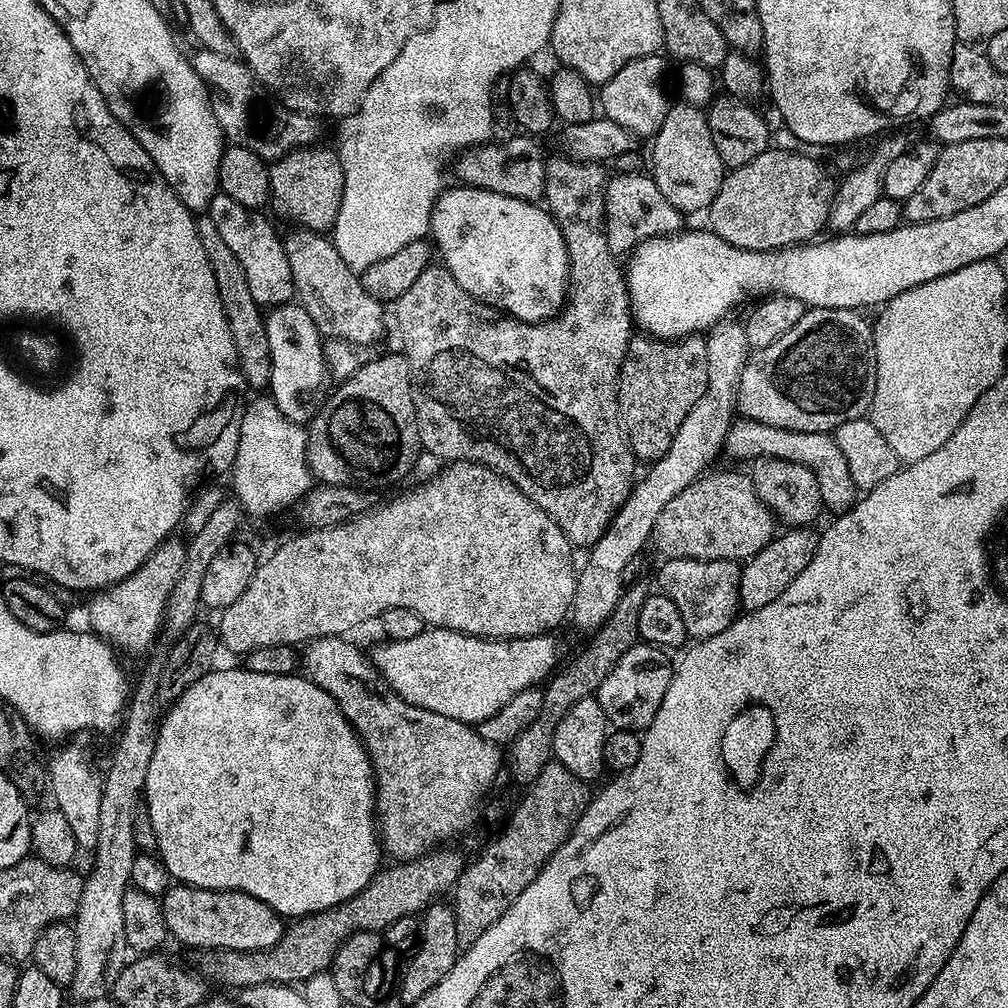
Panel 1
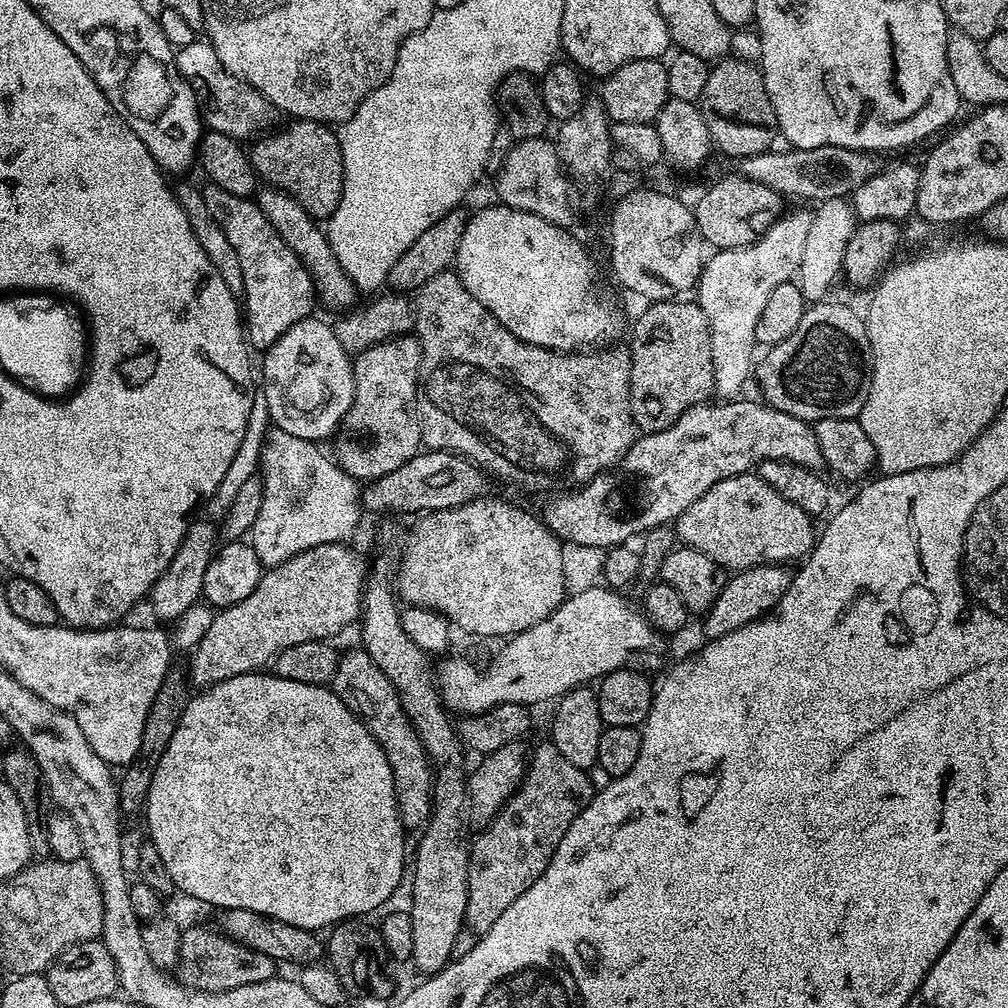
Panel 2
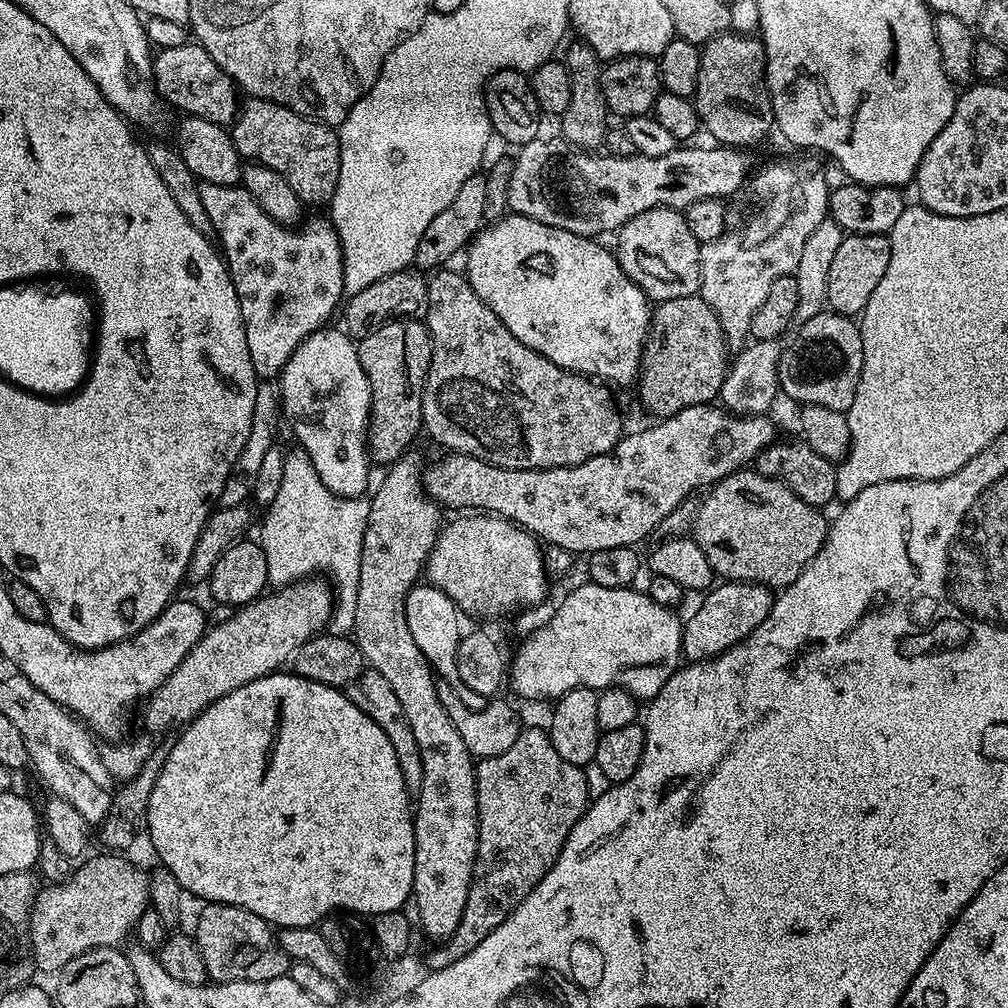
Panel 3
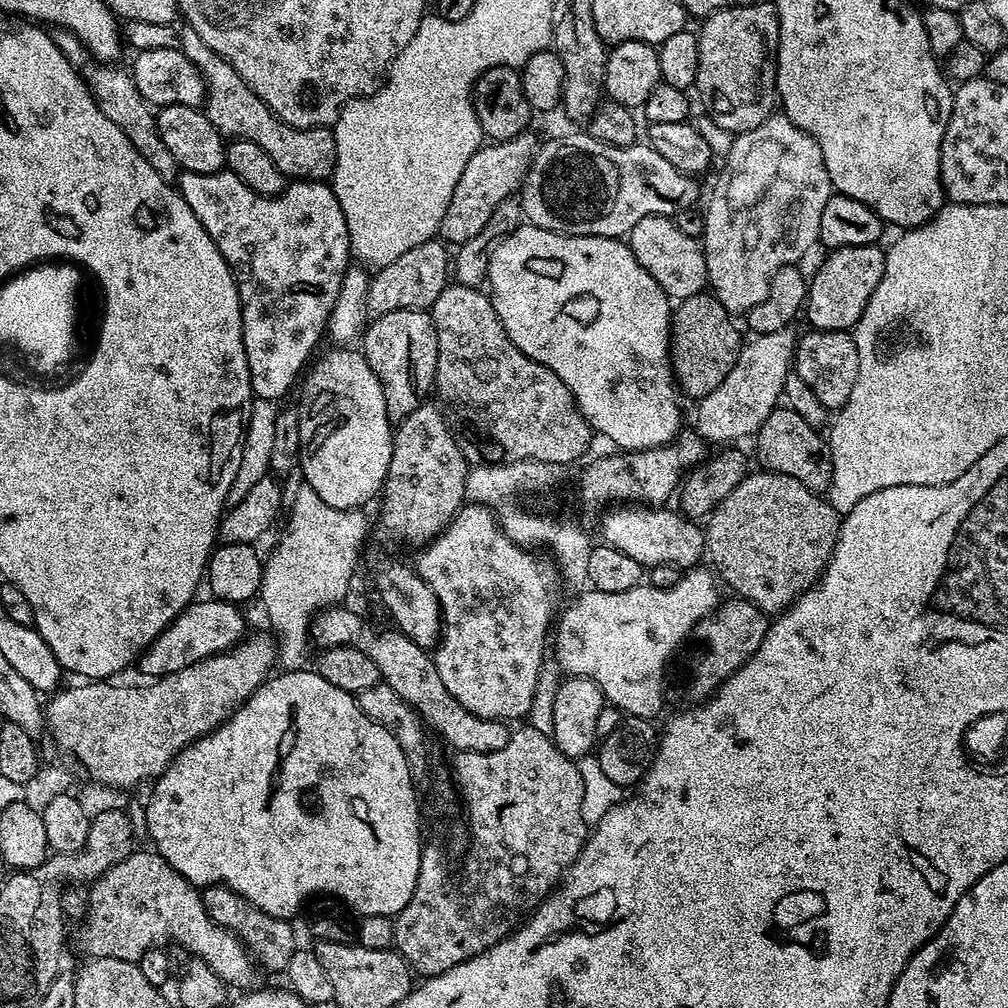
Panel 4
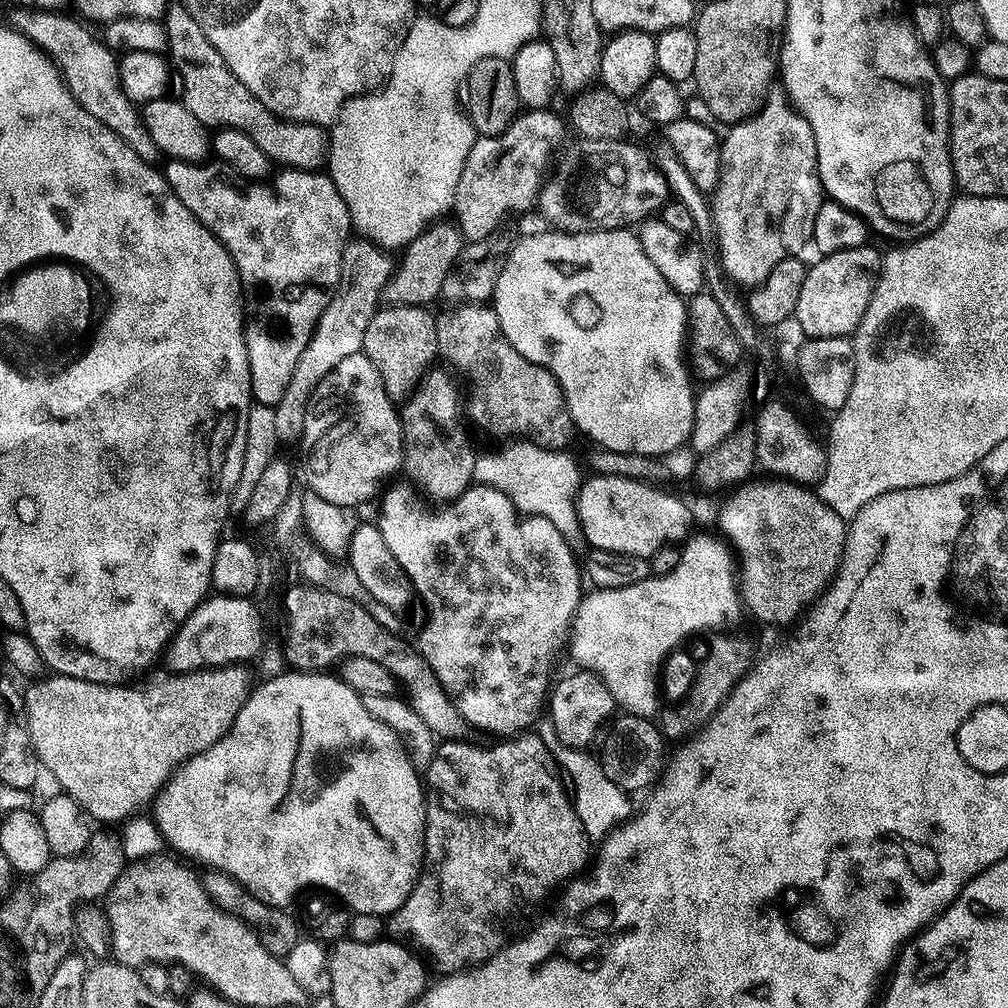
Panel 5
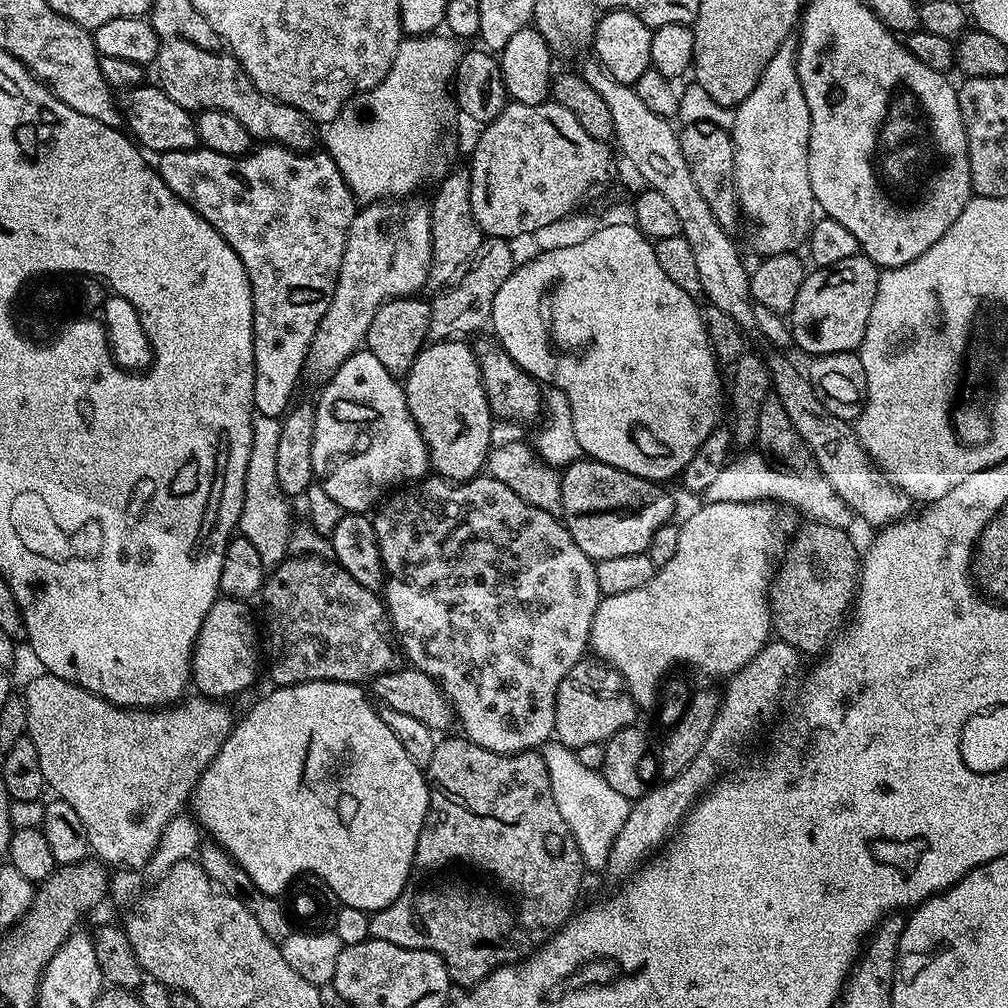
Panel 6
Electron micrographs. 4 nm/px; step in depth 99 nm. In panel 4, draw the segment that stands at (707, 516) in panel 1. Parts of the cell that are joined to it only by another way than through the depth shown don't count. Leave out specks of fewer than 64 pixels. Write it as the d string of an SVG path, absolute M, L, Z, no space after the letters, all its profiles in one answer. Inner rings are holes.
M752 470L707 517L704 546L707 559L712 559L711 567L723 583L725 580L736 591L733 593L739 599L750 601L766 614L784 614L825 575L841 527L841 513L835 512L823 495L806 490L790 474Z

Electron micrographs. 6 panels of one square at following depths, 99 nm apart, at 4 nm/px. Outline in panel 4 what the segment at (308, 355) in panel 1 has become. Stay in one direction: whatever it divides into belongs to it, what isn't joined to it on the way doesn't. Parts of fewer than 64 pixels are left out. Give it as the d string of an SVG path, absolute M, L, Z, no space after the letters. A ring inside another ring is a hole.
M336 346L333 349L333 352L326 353L316 365L313 363L307 369L306 375L302 380L304 389L300 392L300 404L298 403L298 411L300 413L300 463L298 468L301 473L304 471L303 483L307 487L312 488L314 494L318 494L318 498L322 498L322 502L326 502L326 506L334 506L338 510L360 510L365 507L363 504L370 503L372 499L375 501L381 495L384 487L384 479L390 470L394 424L388 418L386 398L384 397L382 386L374 374L374 370L370 370L370 366L364 361L363 351L356 350L356 352L351 352L353 349L348 346Z

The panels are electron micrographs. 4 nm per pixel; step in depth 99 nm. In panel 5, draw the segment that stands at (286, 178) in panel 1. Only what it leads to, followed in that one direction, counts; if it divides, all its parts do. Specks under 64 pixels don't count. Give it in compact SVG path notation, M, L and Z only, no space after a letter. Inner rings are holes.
M169 3L162 23L168 35L171 67L174 72L176 67L176 72L180 75L179 99L186 106L186 110L190 110L194 118L198 118L198 122L212 130L242 130L242 134L248 135L269 160L284 168L301 168L304 172L315 172L327 165L329 133L321 125L284 120L266 110L266 106L262 106L262 102L258 102L258 98L254 98L254 94L250 94L250 90L246 90L246 86L242 86L242 82L234 78L222 54L214 50L210 38L202 34L202 26L194 22L190 10L186 10L183 3Z

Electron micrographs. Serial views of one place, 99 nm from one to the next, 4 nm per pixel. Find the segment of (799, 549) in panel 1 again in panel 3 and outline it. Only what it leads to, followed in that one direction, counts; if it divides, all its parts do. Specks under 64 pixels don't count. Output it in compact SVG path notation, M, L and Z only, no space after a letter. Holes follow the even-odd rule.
M730 580L717 583L704 598L697 606L696 613L686 620L682 628L682 656L688 662L707 661L728 648L737 647L741 640L747 640L749 634L756 632L758 626L762 626L766 618L772 615L774 592L766 584Z

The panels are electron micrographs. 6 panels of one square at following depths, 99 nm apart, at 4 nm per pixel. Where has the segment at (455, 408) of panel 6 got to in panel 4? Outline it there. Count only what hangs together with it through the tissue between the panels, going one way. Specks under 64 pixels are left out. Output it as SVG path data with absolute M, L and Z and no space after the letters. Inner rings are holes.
M421 402L412 412L407 416L406 419L399 421L395 425L394 435L392 438L392 457L390 458L390 470L386 474L384 479L384 487L382 489L382 499L379 501L380 504L380 524L384 527L384 532L392 540L397 540L400 544L416 544L415 546L423 546L429 544L435 536L439 536L445 528L448 527L449 522L456 516L457 512L460 511L462 505L465 503L464 499L464 487L466 486L467 474L470 469L470 461L464 454L461 441L456 441L456 436L453 425L450 423L449 417L446 415L443 407L439 403L433 402Z

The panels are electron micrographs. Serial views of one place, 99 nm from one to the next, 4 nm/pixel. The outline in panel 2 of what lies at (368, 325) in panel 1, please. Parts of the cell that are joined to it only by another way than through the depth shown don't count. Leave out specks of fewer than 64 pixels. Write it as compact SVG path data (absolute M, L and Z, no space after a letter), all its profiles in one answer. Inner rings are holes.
M261 187L255 193L254 199L264 217L270 222L270 226L274 226L274 230L278 230L278 238L282 238L282 242L286 242L286 246L290 246L290 250L294 250L294 254L312 275L319 303L325 304L328 308L351 309L357 303L358 293L350 282L346 270L342 270L342 262L338 262L328 241L327 231L293 196L286 194L281 188Z

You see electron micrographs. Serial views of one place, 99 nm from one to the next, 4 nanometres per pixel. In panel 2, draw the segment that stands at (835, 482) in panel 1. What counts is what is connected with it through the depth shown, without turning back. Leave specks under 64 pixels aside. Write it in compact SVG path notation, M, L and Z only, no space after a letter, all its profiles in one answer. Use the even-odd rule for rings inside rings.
M732 398L727 402L716 402L720 404L713 408L708 402L695 404L692 408L687 408L678 422L674 422L666 430L637 435L630 450L620 461L618 471L600 472L587 484L561 491L564 492L561 496L554 497L552 504L546 505L544 512L542 511L544 525L559 536L561 541L609 550L627 545L631 536L639 537L651 528L672 524L691 504L698 502L698 498L702 498L702 494L706 494L710 486L731 476L752 472L763 460L785 460L809 468L811 472L825 471L822 449L809 421L771 408L759 399L744 399Z

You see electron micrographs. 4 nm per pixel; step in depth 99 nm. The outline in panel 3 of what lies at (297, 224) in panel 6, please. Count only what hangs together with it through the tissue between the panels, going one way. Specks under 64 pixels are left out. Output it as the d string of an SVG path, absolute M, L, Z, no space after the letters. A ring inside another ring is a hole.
M201 183L200 192L215 235L220 235L219 247L238 294L256 375L279 377L290 354L311 332L331 321L336 303L338 308L345 295L344 255L336 229L324 223L296 232L300 230L274 222L243 186Z

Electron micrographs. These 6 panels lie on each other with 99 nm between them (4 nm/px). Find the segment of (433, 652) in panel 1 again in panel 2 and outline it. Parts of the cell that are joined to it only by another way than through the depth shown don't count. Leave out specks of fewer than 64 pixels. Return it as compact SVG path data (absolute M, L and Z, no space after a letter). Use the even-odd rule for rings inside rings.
M608 586L573 591L545 620L511 637L481 672L464 656L444 658L449 660L438 664L438 687L445 708L453 713L475 714L500 704L533 706L539 700L556 702L574 688L617 672L631 661L631 656L658 647L661 637L643 611L631 608L620 596L619 591Z

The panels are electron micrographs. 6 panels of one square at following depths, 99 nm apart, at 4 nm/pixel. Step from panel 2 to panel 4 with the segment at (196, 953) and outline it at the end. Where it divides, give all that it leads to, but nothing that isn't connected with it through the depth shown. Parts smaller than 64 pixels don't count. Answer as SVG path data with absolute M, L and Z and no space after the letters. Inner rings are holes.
M224 884L207 885L200 897L206 906L206 914L210 914L210 918L214 918L214 922L218 922L223 928L230 929L243 942L249 956L259 967L261 964L268 972L287 973L290 958L294 958L298 947L296 932L289 921L266 914L258 906L242 898L242 894L230 890Z

